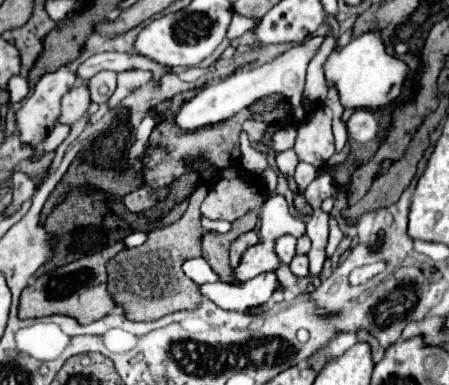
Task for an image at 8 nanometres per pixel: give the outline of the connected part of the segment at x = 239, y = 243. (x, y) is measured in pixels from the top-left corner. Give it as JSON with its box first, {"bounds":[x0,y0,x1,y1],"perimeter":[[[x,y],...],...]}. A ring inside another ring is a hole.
{"bounds":[231,231,257,267],"perimeter":[[[255,231],[243,233],[241,237],[237,237],[237,239],[231,243],[231,265],[233,265],[233,267],[235,267],[235,263],[239,263],[241,253],[243,253],[251,243],[257,243],[257,233],[255,233]]]}

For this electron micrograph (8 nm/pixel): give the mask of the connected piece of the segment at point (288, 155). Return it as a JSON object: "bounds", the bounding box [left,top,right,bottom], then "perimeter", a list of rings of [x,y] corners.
{"bounds":[275,149,298,176],"perimeter":[[[293,149],[291,151],[285,151],[285,153],[281,153],[281,155],[275,157],[275,164],[284,176],[293,175],[298,162],[298,156]]]}

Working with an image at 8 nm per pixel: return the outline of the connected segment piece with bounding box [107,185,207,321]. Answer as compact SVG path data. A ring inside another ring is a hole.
M199 185L191 197L189 207L183 213L183 217L167 227L149 231L149 239L135 249L121 251L115 259L107 263L109 269L109 291L117 305L125 309L125 315L133 321L155 321L169 313L181 311L181 309L195 309L201 301L199 283L189 279L181 265L187 259L201 257L201 239L203 239L203 227L201 227L201 203L207 195L207 187Z

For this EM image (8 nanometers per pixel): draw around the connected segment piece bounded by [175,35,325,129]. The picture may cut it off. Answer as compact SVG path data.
M311 35L303 43L297 43L289 51L277 55L273 61L267 61L267 63L263 63L259 67L237 71L231 77L201 89L191 101L187 101L179 109L179 113L175 117L177 125L181 129L199 129L199 127L217 125L217 123L223 123L223 121L231 119L239 111L251 107L257 99L269 97L273 93L283 95L293 105L293 121L297 121L297 123L303 121L307 117L307 109L303 105L303 95L301 95L303 93L303 85L305 85L305 71L307 71L307 63L317 55L323 39L325 37L321 37L321 35Z

